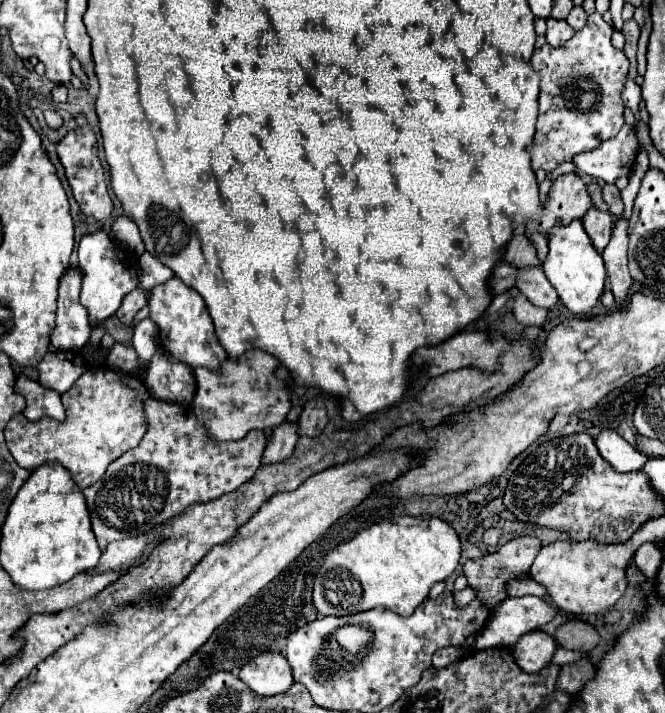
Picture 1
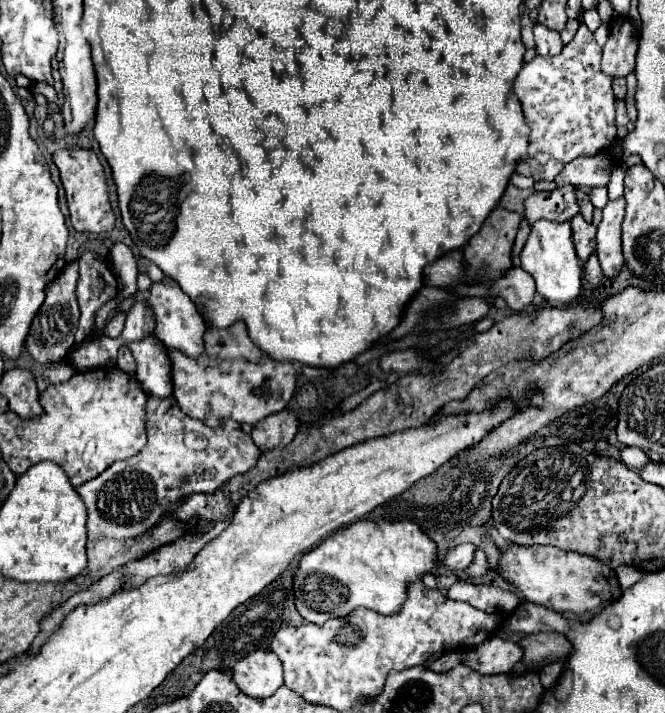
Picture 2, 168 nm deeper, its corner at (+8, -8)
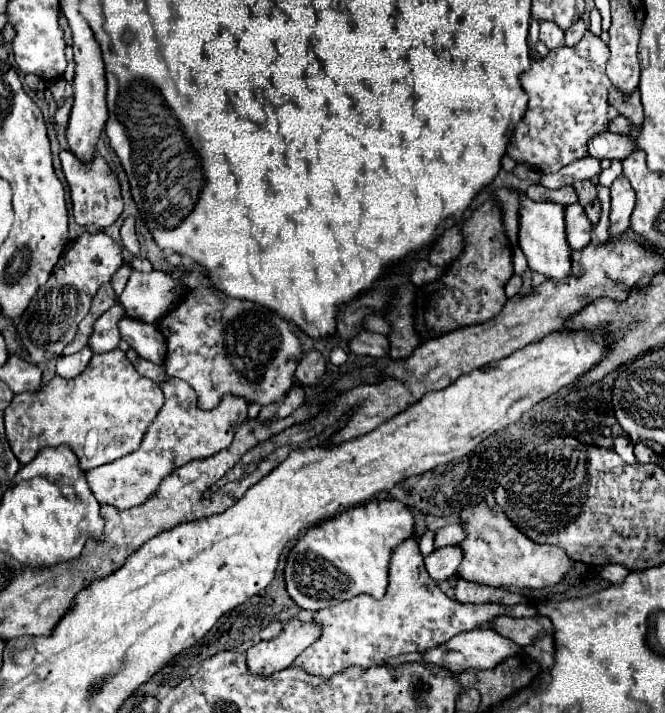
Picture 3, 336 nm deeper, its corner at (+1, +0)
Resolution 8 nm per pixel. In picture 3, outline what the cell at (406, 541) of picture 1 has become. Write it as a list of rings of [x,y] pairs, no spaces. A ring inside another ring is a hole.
[[[369,500],[309,528],[291,548],[285,564],[285,588],[291,600],[317,612],[357,594],[381,598],[387,590],[387,562],[397,544],[415,534],[413,516],[399,500]]]

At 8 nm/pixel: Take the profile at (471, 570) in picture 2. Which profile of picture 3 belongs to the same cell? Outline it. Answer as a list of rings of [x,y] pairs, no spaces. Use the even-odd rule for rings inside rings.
[[[471,504],[461,510],[461,524],[465,530],[465,540],[459,542],[463,552],[463,560],[457,568],[457,576],[467,582],[477,582],[493,588],[505,590],[525,590],[525,588],[545,588],[555,586],[569,570],[571,558],[563,552],[563,548],[551,548],[547,544],[535,544],[527,540],[523,532],[507,520],[507,514],[487,504]]]

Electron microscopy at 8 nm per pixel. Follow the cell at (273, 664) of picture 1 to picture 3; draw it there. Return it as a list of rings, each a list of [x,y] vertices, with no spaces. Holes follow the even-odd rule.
[[[291,618],[271,640],[261,640],[247,650],[247,664],[253,674],[271,676],[293,664],[295,656],[319,638],[319,624]]]

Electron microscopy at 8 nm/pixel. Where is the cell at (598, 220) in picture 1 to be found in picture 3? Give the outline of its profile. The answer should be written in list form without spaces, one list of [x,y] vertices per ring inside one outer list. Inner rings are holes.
[[[569,204],[565,208],[565,234],[567,234],[567,244],[571,250],[585,248],[591,240],[591,222],[587,216],[583,216],[583,206],[581,204]]]

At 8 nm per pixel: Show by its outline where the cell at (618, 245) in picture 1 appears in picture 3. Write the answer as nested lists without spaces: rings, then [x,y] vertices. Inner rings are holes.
[[[621,174],[611,184],[611,226],[609,226],[609,234],[613,238],[621,236],[629,228],[633,206],[635,206],[635,192],[633,192],[629,180]]]

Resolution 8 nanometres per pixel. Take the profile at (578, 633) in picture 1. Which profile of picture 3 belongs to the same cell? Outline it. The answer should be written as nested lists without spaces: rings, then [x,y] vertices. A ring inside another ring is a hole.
[[[495,616],[491,620],[491,628],[503,638],[513,640],[519,646],[533,644],[545,632],[553,632],[551,620],[545,616],[533,618],[511,618],[511,616]]]

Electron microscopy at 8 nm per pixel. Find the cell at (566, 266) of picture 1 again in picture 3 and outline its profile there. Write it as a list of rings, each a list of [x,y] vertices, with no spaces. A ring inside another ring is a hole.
[[[525,194],[519,196],[519,246],[533,272],[553,280],[563,280],[571,272],[571,248],[565,236],[565,208],[555,202],[533,202]]]

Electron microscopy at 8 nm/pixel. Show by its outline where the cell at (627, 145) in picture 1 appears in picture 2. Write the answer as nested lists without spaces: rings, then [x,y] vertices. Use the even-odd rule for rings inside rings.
[[[598,152],[596,156],[578,156],[570,164],[564,166],[564,170],[556,176],[556,186],[588,186],[588,188],[598,188],[598,186],[608,186],[610,174],[614,168],[618,168],[620,162],[612,158],[606,152]]]

